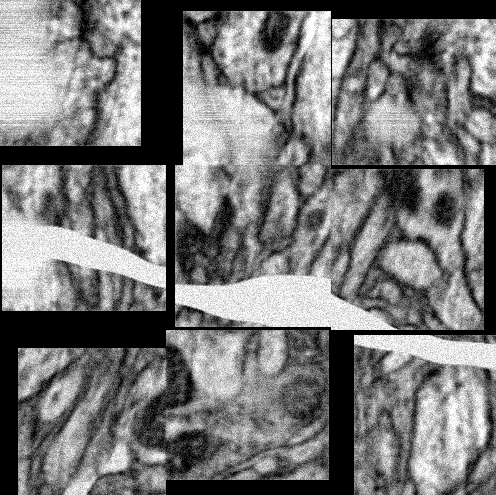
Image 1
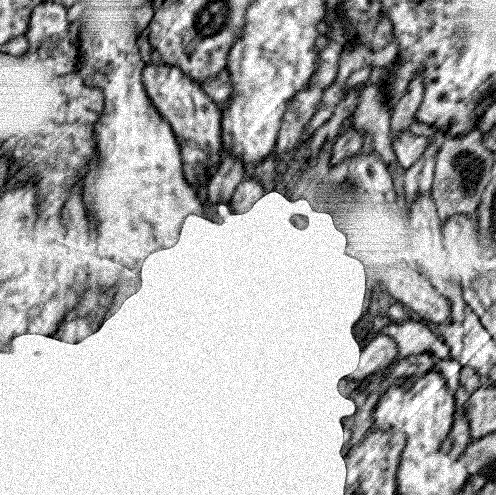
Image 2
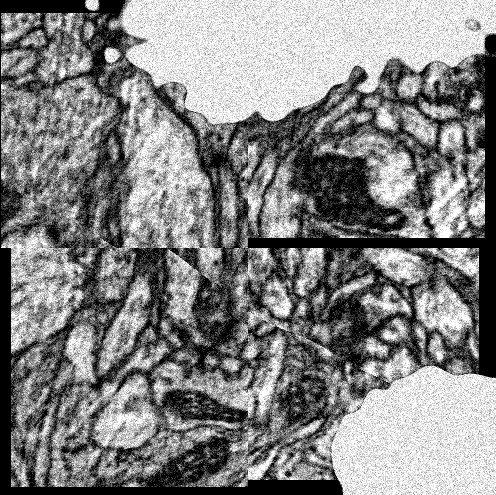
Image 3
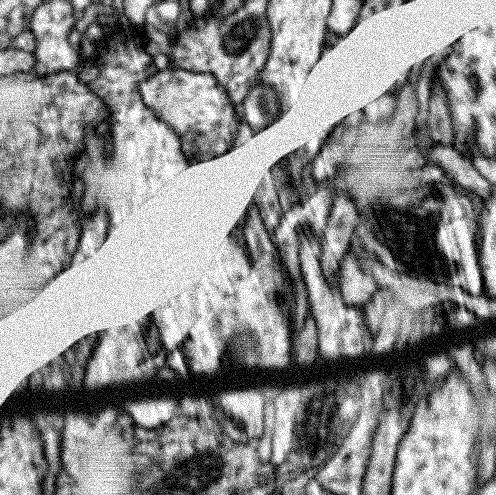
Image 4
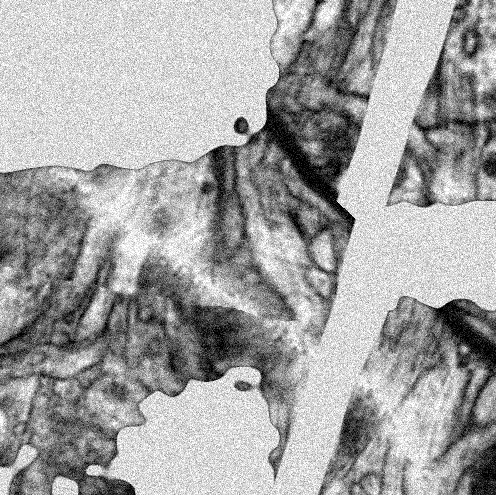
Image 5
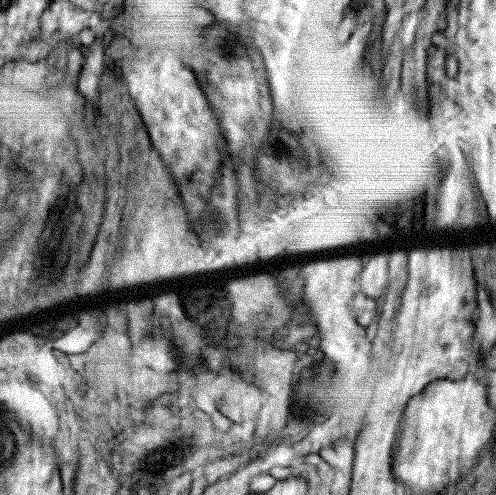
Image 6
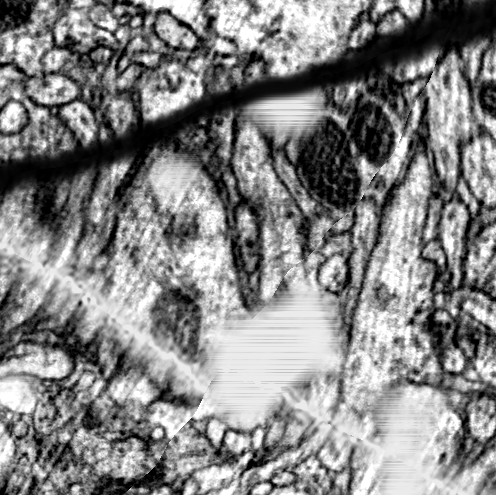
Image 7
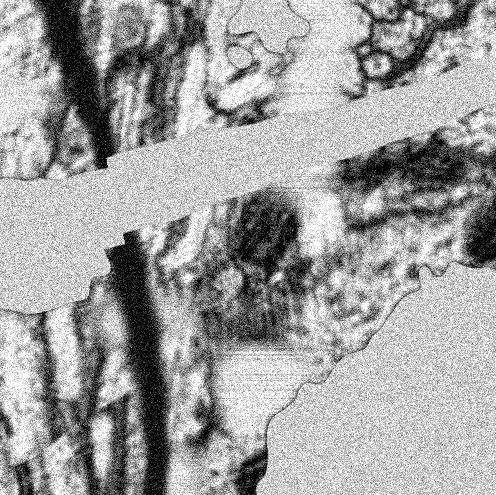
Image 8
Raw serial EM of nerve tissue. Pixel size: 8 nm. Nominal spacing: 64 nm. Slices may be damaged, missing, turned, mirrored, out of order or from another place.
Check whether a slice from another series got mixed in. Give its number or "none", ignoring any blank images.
8

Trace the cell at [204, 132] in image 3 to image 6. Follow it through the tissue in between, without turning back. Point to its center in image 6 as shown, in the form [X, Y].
[174, 111]

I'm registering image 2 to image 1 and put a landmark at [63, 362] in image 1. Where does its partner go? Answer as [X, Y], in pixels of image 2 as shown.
[71, 302]

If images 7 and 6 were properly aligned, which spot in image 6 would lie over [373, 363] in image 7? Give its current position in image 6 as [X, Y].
[410, 366]

